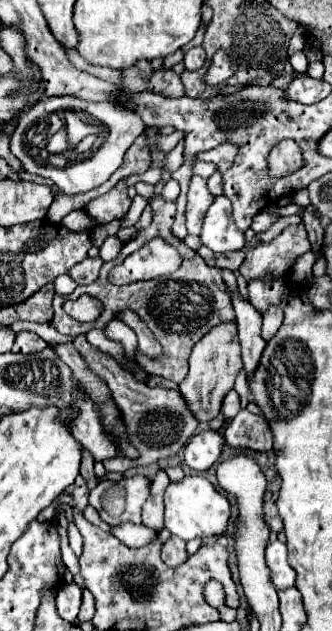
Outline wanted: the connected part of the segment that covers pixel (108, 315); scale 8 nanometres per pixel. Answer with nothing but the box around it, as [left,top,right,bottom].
[52,196,234,384]

